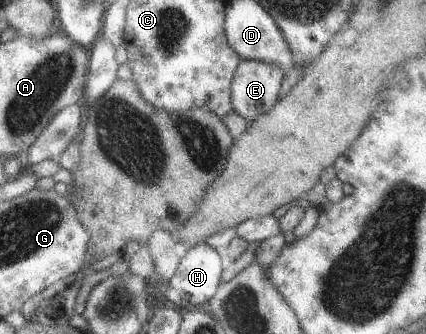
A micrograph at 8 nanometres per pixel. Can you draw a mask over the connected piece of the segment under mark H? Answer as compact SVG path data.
M206 243L194 245L180 260L174 275L169 279L166 298L187 308L206 303L221 284L220 276L226 263L222 250L213 249Z

